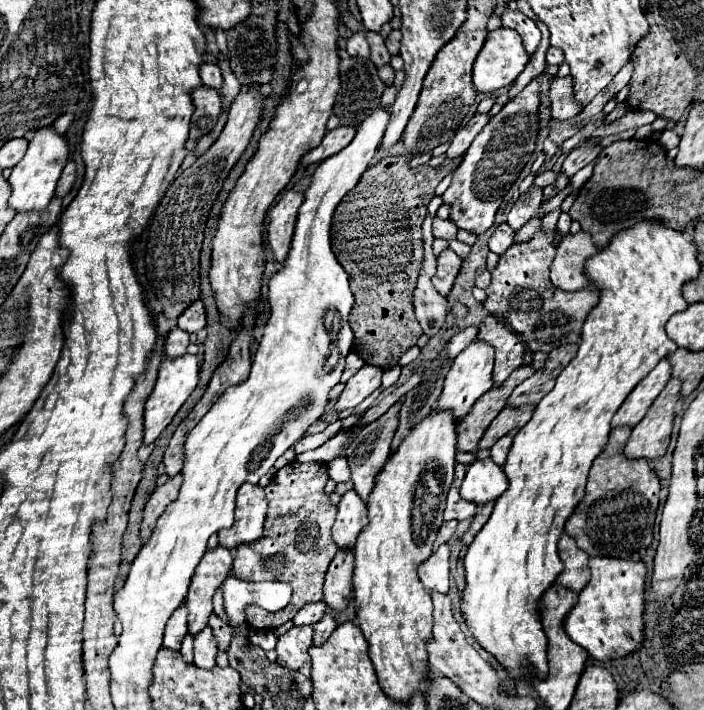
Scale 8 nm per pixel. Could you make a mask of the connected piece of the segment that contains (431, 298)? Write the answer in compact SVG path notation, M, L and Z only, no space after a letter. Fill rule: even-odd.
M431 214L425 216L423 220L423 240L425 240L425 260L419 272L419 280L417 280L417 288L413 292L413 308L415 308L415 316L423 328L423 332L427 336L435 336L439 332L439 328L445 322L445 316L449 312L447 300L433 288L431 278L435 276L435 256L431 252L431 242L433 242L433 234L431 234L431 224L433 224Z

